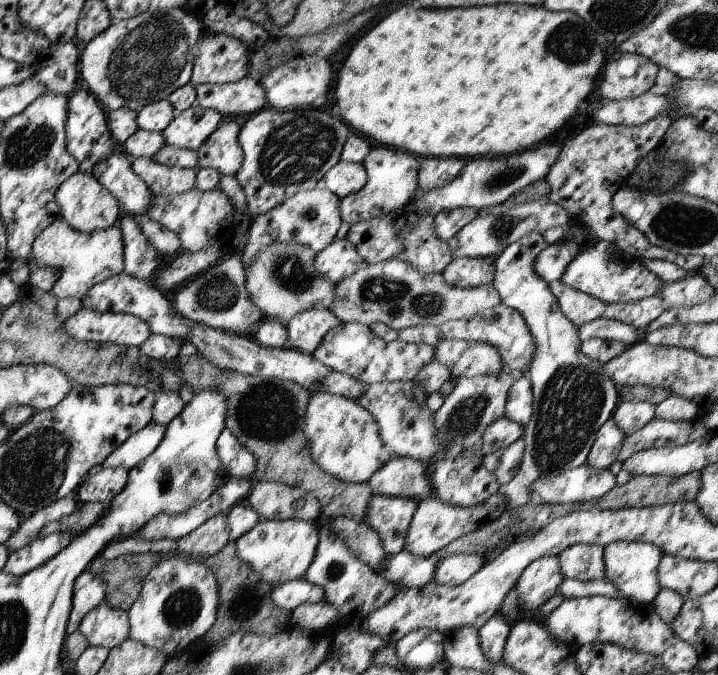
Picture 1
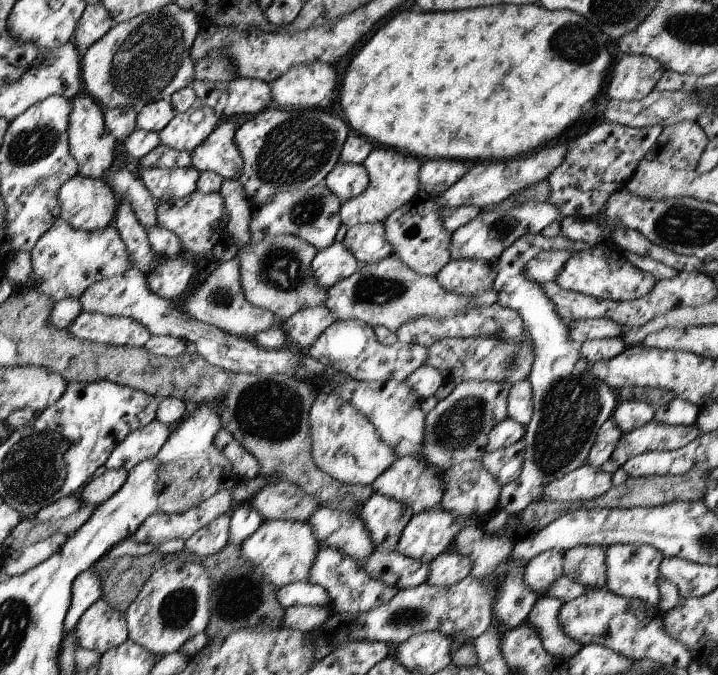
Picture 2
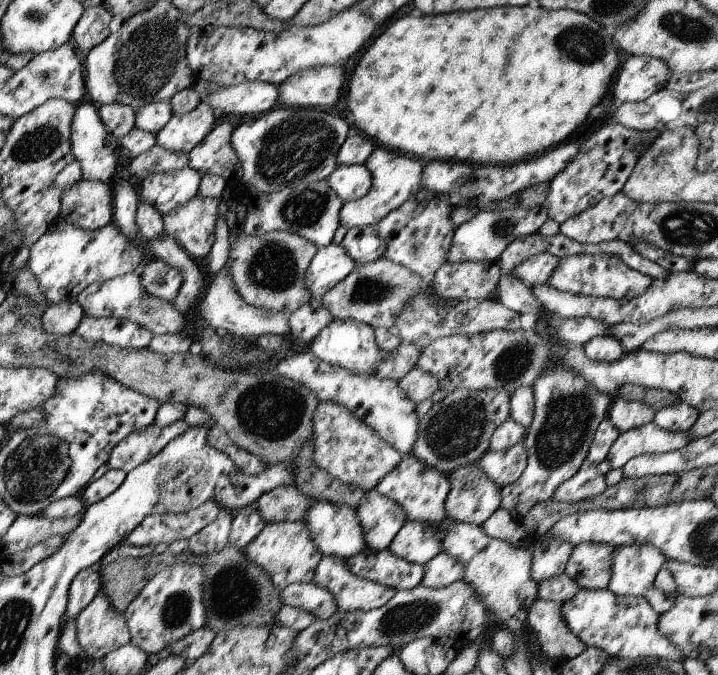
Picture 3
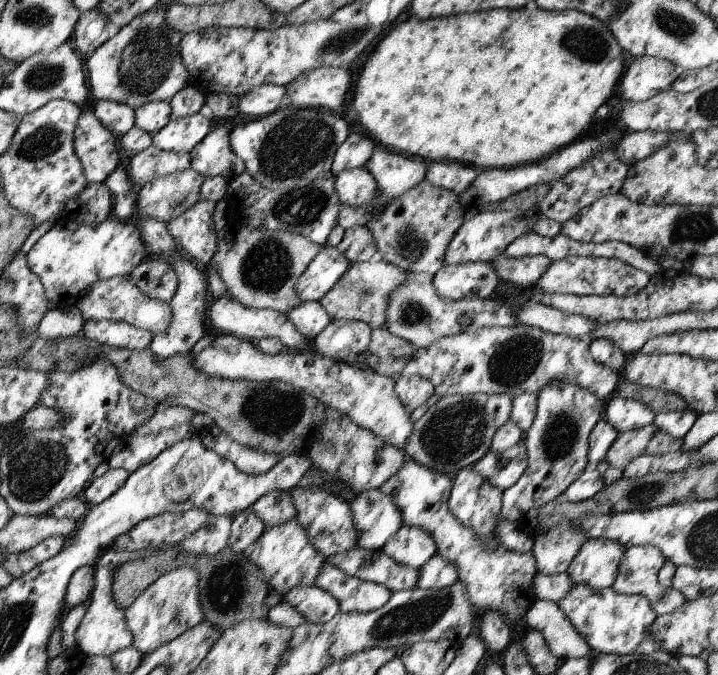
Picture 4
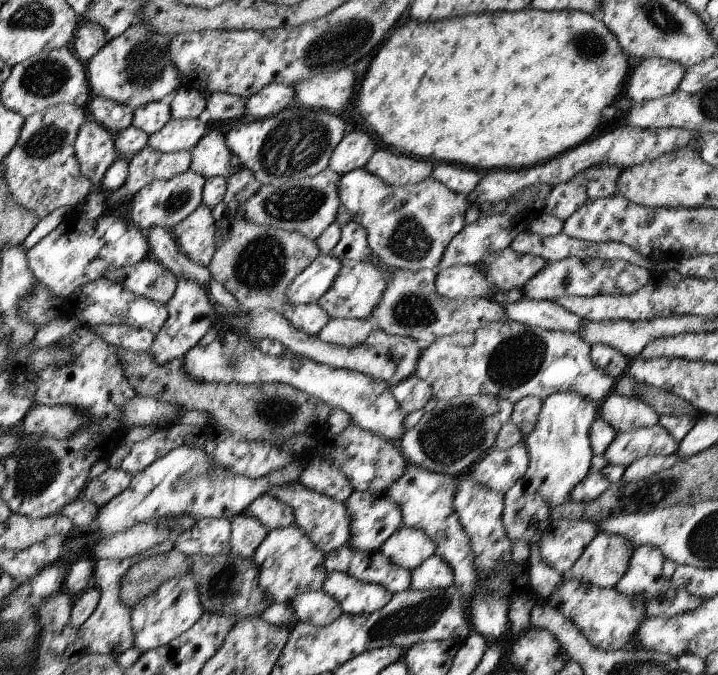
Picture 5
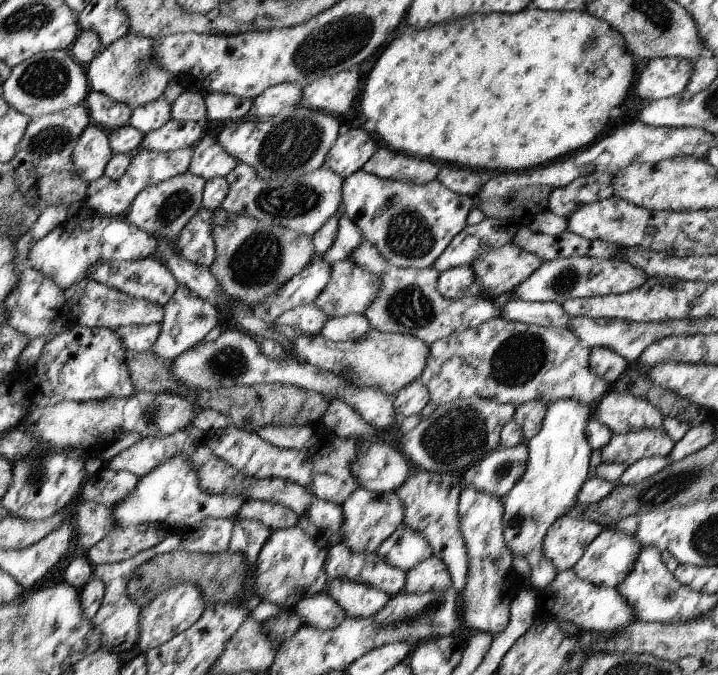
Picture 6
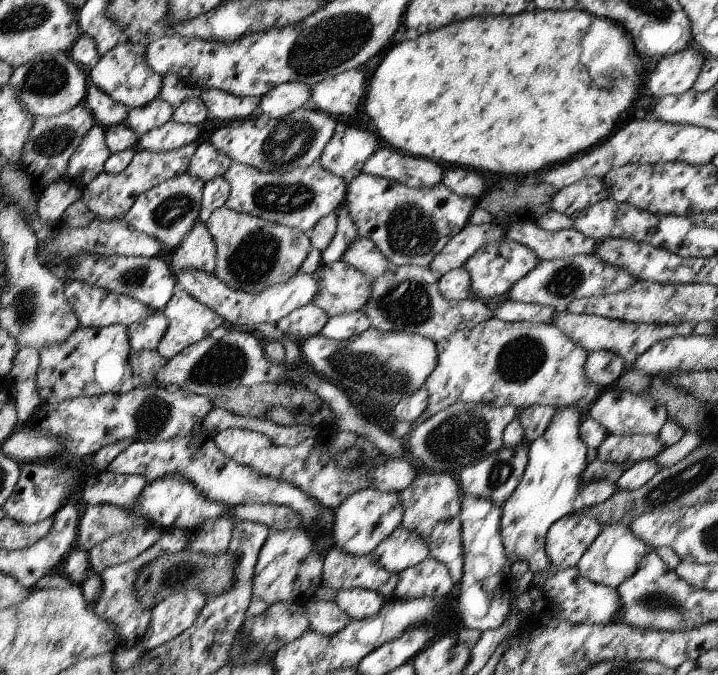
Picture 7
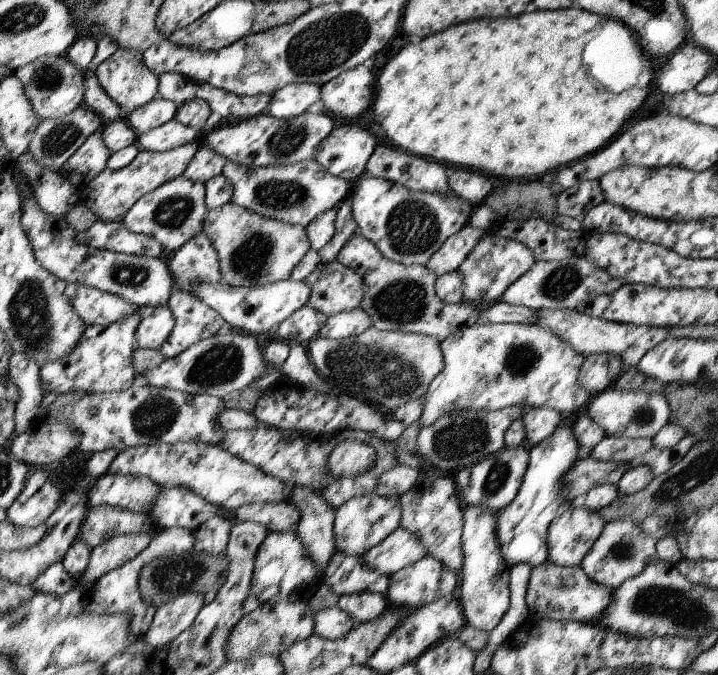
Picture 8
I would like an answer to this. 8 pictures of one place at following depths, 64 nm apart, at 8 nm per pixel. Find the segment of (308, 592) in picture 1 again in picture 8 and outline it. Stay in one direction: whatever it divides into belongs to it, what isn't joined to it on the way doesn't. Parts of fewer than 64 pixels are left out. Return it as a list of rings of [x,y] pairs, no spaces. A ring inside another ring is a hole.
[[[340,607],[318,610],[314,622],[314,633],[330,640],[348,636],[356,626],[353,618]]]

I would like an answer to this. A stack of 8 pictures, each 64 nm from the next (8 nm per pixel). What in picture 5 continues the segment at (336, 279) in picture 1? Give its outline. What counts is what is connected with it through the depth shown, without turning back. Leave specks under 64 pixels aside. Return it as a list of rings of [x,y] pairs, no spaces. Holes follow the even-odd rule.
[[[330,253],[319,254],[298,276],[286,290],[286,298],[291,305],[316,303],[322,294],[328,292],[342,264],[338,258],[332,258]]]

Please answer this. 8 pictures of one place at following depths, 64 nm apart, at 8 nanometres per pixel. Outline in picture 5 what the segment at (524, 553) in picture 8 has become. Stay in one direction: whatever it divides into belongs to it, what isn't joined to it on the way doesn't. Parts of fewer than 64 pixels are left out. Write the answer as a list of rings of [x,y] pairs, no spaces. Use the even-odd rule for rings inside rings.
[[[556,392],[542,402],[536,428],[524,437],[530,457],[526,474],[504,493],[503,526],[508,539],[526,541],[530,544],[529,589],[537,598],[549,600],[550,594],[560,586],[565,576],[546,566],[540,556],[540,538],[552,521],[552,510],[570,502],[574,486],[578,486],[590,470],[590,460],[594,456],[588,438],[590,426],[599,416],[599,402],[588,400],[576,392]]]

